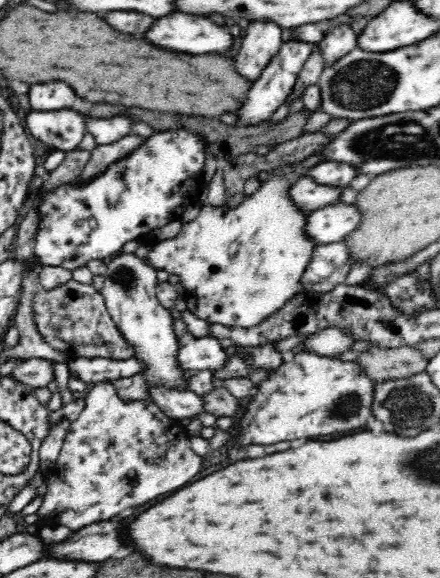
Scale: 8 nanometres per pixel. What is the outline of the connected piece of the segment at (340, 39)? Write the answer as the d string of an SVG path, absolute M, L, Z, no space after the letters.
M340 25L334 31L330 31L322 42L318 43L320 56L322 56L322 70L334 65L339 59L348 55L350 51L358 48L358 37L348 25Z

